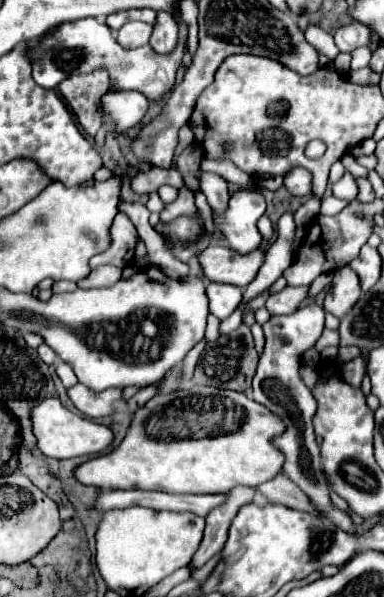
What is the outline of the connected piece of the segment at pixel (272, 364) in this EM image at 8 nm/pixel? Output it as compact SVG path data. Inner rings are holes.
M304 304L298 308L294 314L288 316L270 316L270 320L264 324L264 336L266 344L260 354L258 370L254 376L254 400L264 404L268 410L276 412L282 416L286 422L286 432L278 438L274 438L274 446L284 452L286 462L284 462L284 472L290 476L290 480L306 492L306 496L314 502L314 506L338 528L346 532L354 532L354 524L348 516L348 512L338 510L328 496L328 482L322 472L320 464L320 448L316 444L314 436L314 426L312 426L312 416L316 412L316 400L312 392L306 388L300 376L300 362L302 354L316 344L324 330L324 310L316 304Z

